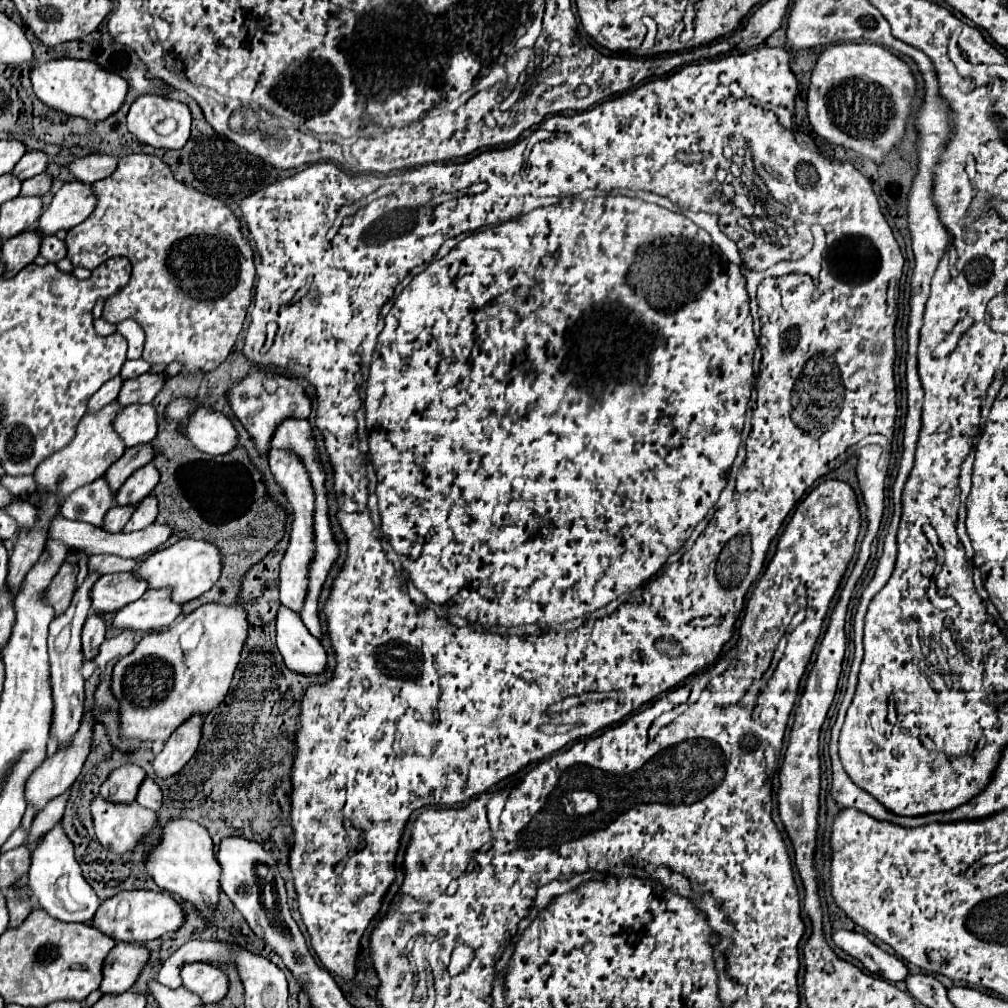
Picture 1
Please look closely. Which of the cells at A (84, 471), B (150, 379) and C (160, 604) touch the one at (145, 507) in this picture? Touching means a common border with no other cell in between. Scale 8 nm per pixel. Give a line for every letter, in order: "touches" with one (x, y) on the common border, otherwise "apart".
A: apart
B: apart
C: apart

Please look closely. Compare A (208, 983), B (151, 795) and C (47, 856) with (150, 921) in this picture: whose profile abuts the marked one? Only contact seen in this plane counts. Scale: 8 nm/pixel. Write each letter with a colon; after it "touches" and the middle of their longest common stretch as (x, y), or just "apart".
A: apart
B: apart
C: touches (95, 912)

